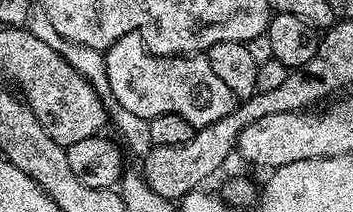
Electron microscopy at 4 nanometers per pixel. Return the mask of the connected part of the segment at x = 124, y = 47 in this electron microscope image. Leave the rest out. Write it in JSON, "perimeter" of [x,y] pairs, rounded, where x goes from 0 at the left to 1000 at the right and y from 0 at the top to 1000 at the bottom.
{"perimeter":[[[365,156],[329,184],[329,203],[317,203],[317,222],[297,236],[295,283],[300,368],[312,396],[309,453],[326,458],[320,472],[340,505],[351,505],[351,524],[374,524],[374,542],[422,561],[442,542],[496,533],[510,542],[510,561],[533,561],[533,580],[569,599],[612,580],[612,561],[635,561],[649,533],[663,528],[669,462],[592,307],[584,259],[448,269],[416,241],[411,203],[391,179],[388,156]]]}

